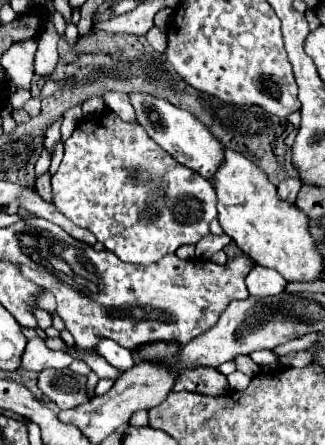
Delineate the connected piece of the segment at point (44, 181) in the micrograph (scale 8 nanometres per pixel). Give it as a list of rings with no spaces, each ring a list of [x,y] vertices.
[[[45,173],[43,177],[37,179],[37,193],[47,201],[47,203],[53,203],[53,193],[51,193],[51,181],[49,181],[49,173]]]

